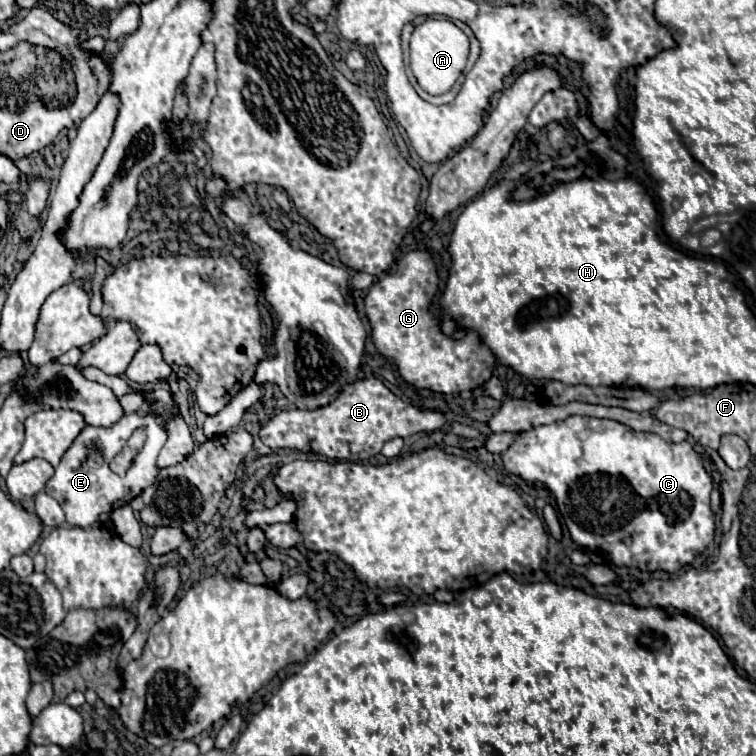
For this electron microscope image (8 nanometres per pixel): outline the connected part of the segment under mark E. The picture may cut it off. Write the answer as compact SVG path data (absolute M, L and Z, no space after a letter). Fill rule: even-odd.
M128 413L112 427L104 429L104 427L90 427L88 425L86 429L82 429L82 433L76 437L72 447L64 453L60 465L56 467L54 477L44 487L44 491L60 503L60 507L66 513L66 521L70 525L88 529L88 527L92 527L92 523L96 523L100 513L114 511L122 505L128 505L148 485L156 483L156 477L160 475L160 467L156 465L156 457L158 457L160 449L164 447L166 439L168 439L166 425L168 425L170 419L172 417L168 413L158 413L158 415ZM136 425L146 427L144 447L132 459L130 469L124 475L116 475L108 469L108 463L114 455L118 455L124 449L126 441L130 439L132 431L136 429Z

